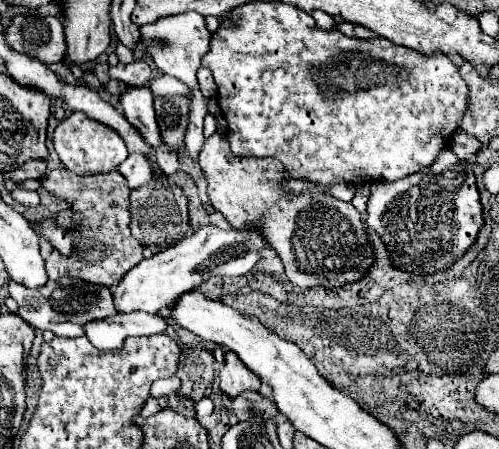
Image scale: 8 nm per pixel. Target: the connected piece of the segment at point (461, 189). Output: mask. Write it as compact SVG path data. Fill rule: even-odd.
M450 148L440 152L438 160L426 170L420 170L396 182L370 184L366 226L380 234L390 256L394 256L394 262L398 262L396 266L404 266L404 258L408 260L408 254L412 252L412 258L416 258L414 264L418 264L418 268L426 272L446 270L474 244L482 224L482 204L476 190L472 164L456 160ZM408 238L412 238L412 244L408 244ZM400 248L402 256L396 254Z

